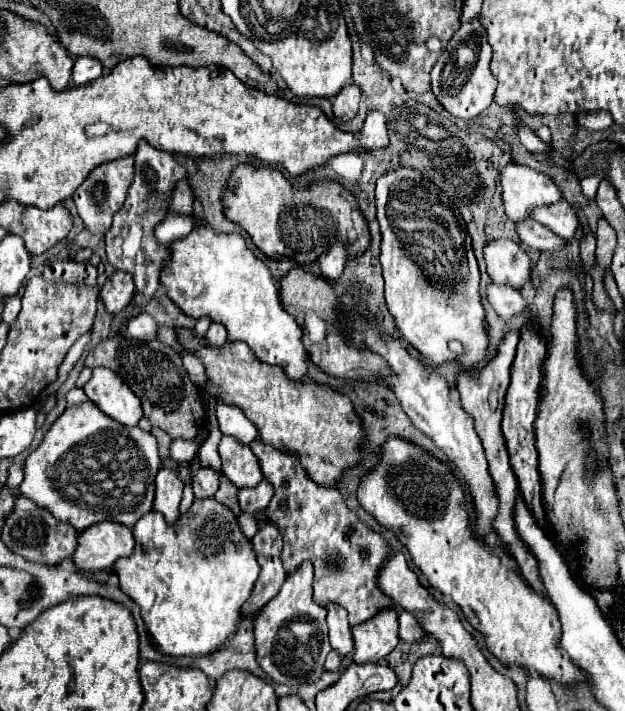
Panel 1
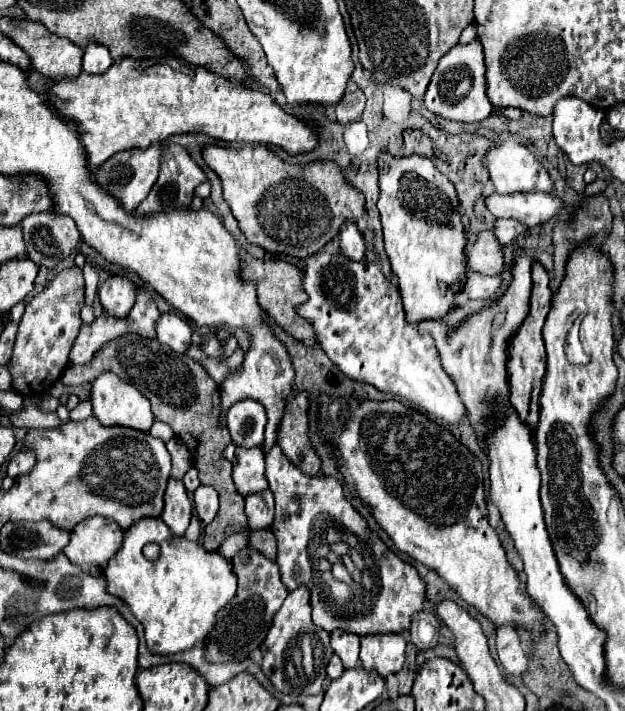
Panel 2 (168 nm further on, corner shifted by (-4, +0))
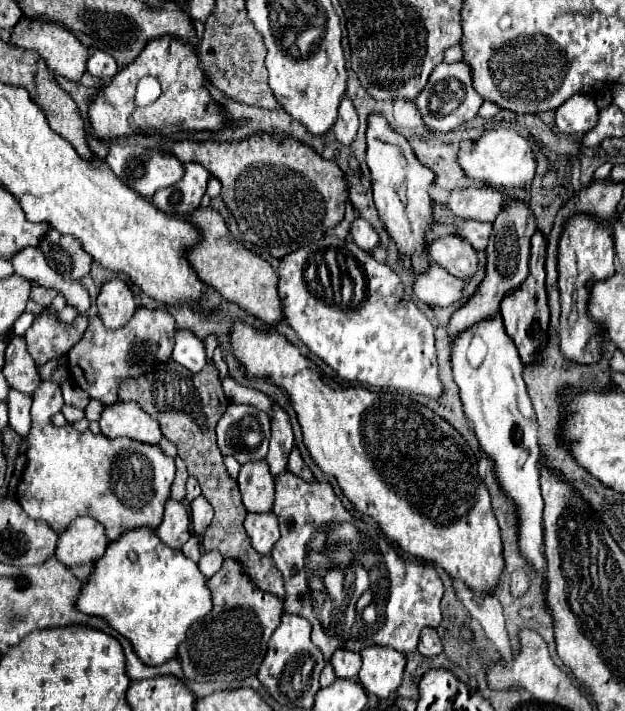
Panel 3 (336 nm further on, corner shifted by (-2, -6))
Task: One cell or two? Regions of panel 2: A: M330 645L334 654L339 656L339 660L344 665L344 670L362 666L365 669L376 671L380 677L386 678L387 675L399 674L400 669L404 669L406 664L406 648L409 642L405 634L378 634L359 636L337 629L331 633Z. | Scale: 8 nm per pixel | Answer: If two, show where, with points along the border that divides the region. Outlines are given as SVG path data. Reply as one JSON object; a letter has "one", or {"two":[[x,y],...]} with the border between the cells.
{"A":{"two":[[361,636],[358,655],[360,665]]}}

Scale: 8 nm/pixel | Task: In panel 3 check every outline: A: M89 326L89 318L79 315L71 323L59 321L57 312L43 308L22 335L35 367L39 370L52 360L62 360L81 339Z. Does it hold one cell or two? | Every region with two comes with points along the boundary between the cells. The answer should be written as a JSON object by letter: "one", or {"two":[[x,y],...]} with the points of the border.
{"A":"one"}

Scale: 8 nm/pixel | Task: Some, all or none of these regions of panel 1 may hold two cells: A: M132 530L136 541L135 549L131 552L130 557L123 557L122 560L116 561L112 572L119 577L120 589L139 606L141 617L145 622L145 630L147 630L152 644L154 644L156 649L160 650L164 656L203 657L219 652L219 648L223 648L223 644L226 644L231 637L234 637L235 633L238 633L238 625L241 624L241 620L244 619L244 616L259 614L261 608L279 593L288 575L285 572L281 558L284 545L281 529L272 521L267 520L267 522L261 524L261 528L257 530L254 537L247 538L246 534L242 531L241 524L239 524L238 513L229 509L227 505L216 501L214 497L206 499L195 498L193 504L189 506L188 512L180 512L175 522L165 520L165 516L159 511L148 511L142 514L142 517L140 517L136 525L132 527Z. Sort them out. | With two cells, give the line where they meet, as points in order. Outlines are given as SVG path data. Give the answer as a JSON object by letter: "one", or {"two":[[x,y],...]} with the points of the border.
{"A":{"two":[[252,538],[260,570],[250,597],[242,605],[243,616]]}}

